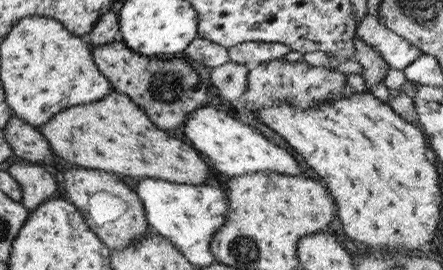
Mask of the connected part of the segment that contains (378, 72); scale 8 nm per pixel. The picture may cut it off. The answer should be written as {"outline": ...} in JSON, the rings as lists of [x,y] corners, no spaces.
{"outline":[[[353,35],[353,46],[355,50],[351,60],[358,63],[362,68],[359,75],[364,79],[367,90],[380,86],[380,82],[385,79],[389,66],[378,56],[378,53],[374,52],[369,45],[366,45],[355,35]]]}

